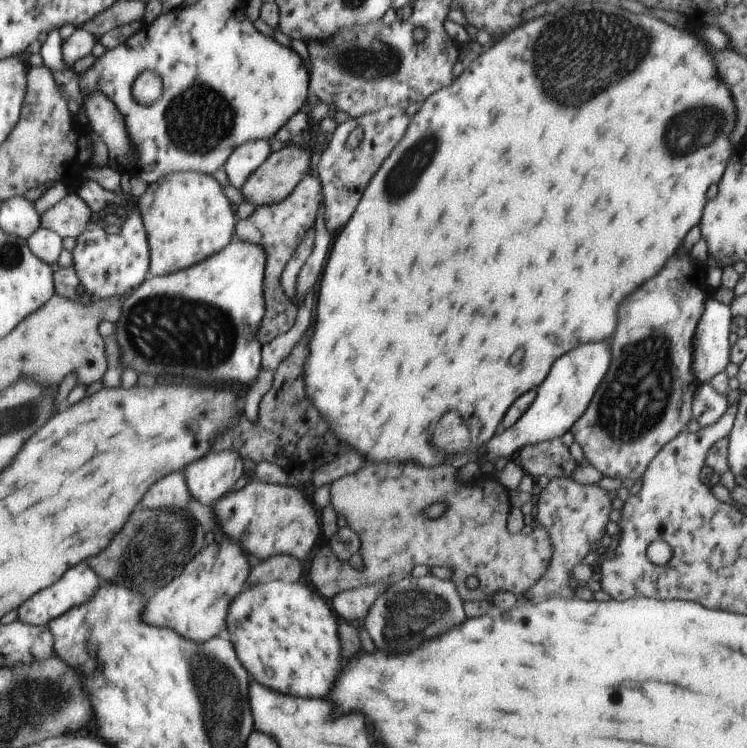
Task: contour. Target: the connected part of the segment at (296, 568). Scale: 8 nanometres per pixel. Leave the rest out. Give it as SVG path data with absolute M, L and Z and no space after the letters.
M276 555L268 560L261 560L260 564L250 569L247 583L249 585L258 582L268 582L281 580L286 582L296 582L302 576L303 562L288 555Z

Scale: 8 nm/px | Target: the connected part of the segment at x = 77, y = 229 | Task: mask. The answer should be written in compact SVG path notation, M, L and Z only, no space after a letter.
M74 192L68 197L64 197L62 201L57 202L54 206L50 206L42 214L40 218L41 227L53 230L62 238L64 236L77 238L89 225L90 214L93 210Z

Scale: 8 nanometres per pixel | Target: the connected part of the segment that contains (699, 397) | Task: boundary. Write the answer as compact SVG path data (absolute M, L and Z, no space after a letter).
M710 383L698 384L692 399L692 416L701 427L709 427L718 422L727 411L728 402L724 394L718 394Z

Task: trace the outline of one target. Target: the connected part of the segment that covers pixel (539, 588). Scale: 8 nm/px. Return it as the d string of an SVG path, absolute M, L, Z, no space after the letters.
M554 477L540 492L536 504L537 526L542 526L552 540L552 560L546 574L526 592L520 595L532 602L542 602L550 598L574 598L575 590L570 588L570 572L576 564L591 552L596 542L601 542L604 534L611 530L608 516L612 509L612 501L606 490L597 483L580 484L571 477Z

